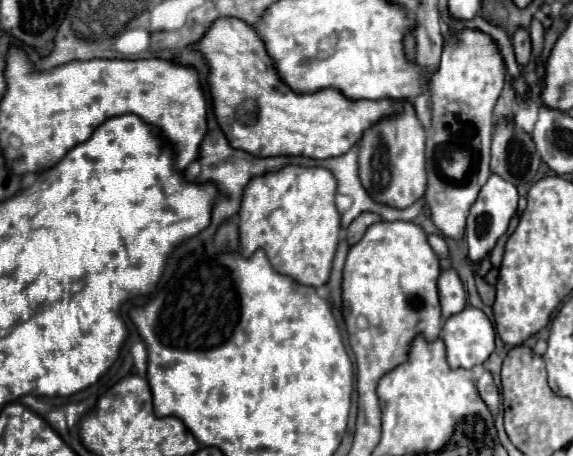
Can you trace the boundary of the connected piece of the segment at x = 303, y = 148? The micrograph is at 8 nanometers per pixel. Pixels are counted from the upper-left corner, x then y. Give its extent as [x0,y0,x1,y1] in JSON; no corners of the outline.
[192,18,394,160]

